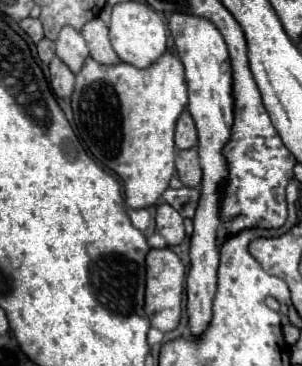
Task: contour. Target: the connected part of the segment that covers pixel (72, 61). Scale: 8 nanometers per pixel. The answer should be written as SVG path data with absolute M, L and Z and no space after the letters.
M63 27L59 37L57 37L57 57L73 71L73 73L79 73L87 55L89 55L89 49L87 49L87 43L83 39L83 35L79 31L75 31L73 27Z

